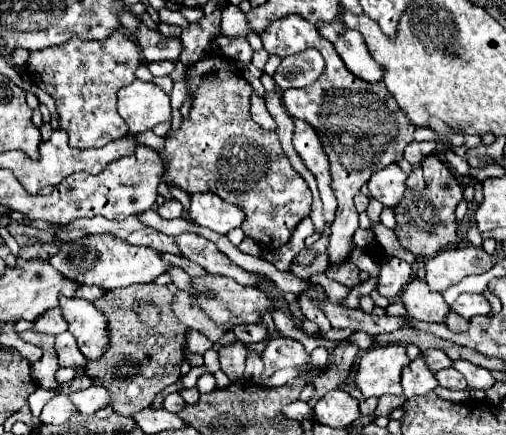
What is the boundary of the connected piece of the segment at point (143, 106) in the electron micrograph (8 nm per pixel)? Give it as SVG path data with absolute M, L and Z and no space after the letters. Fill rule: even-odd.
M139 79L119 89L117 109L131 133L149 131L157 123L171 119L169 95L155 83L145 83Z

